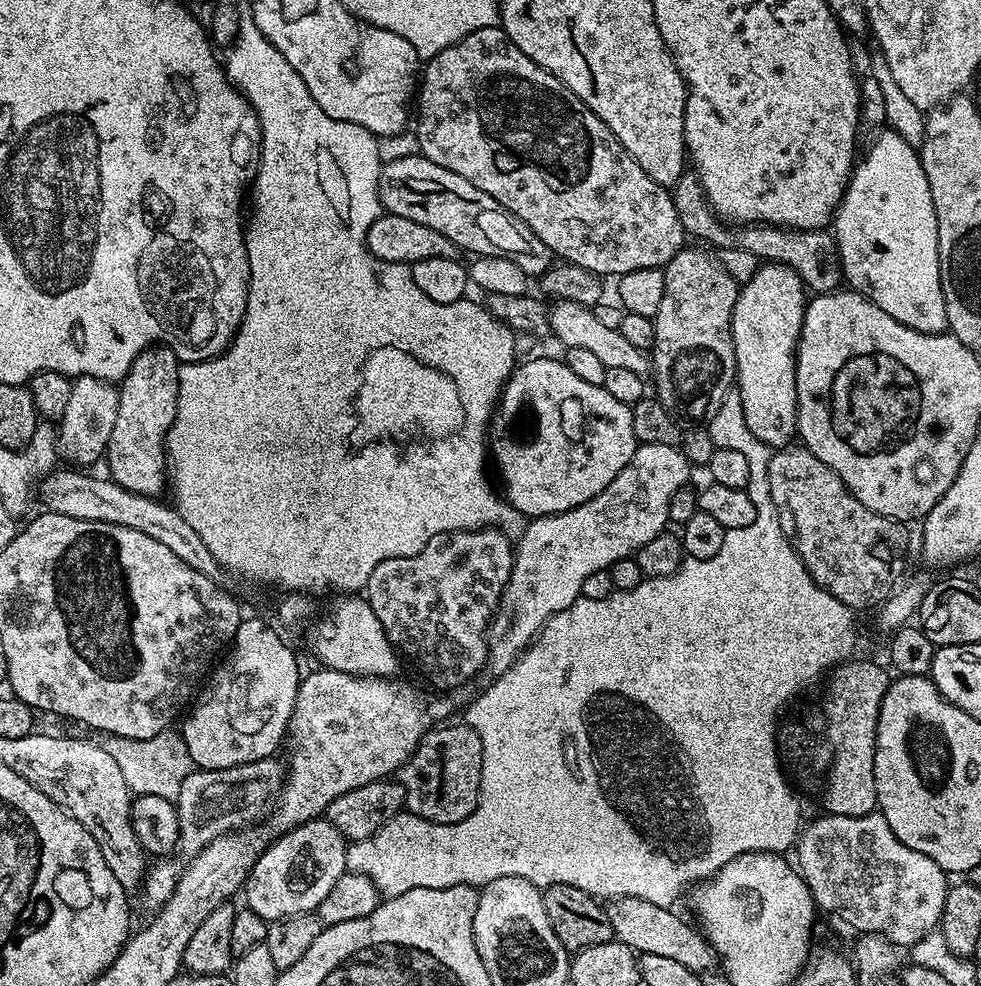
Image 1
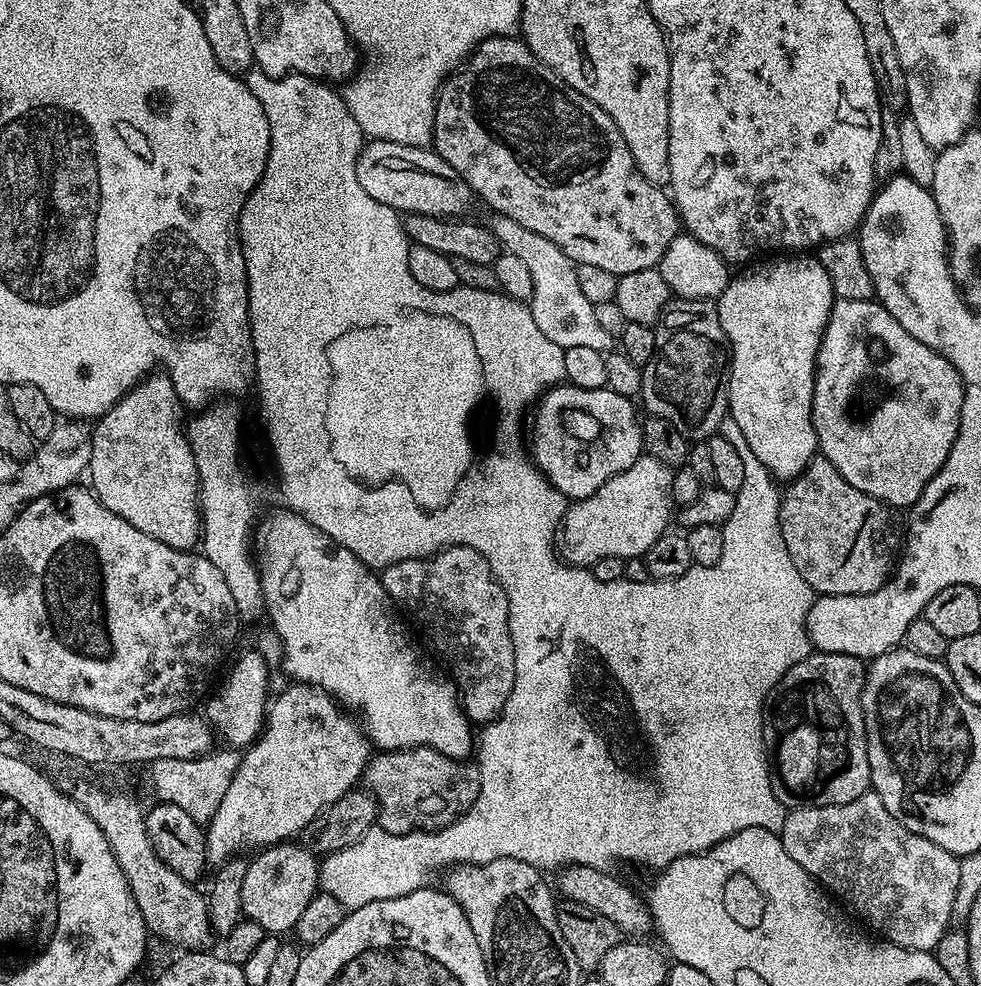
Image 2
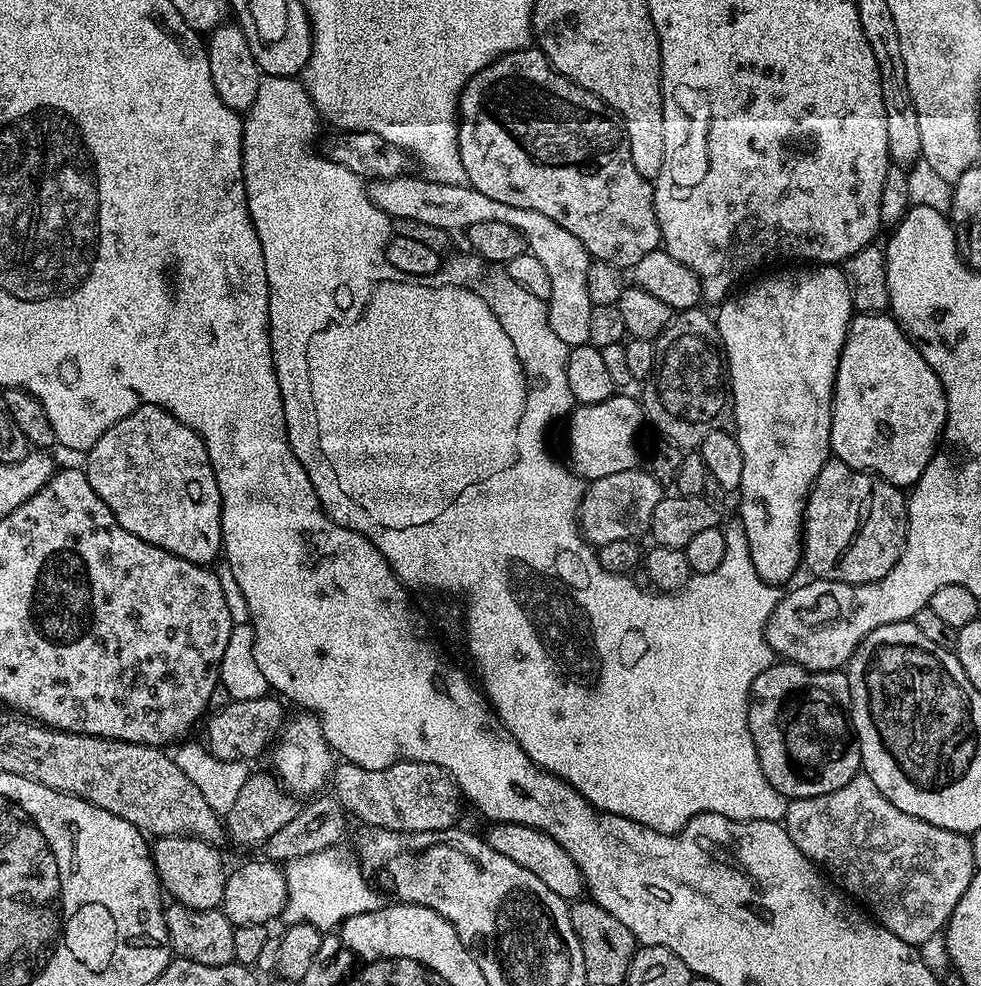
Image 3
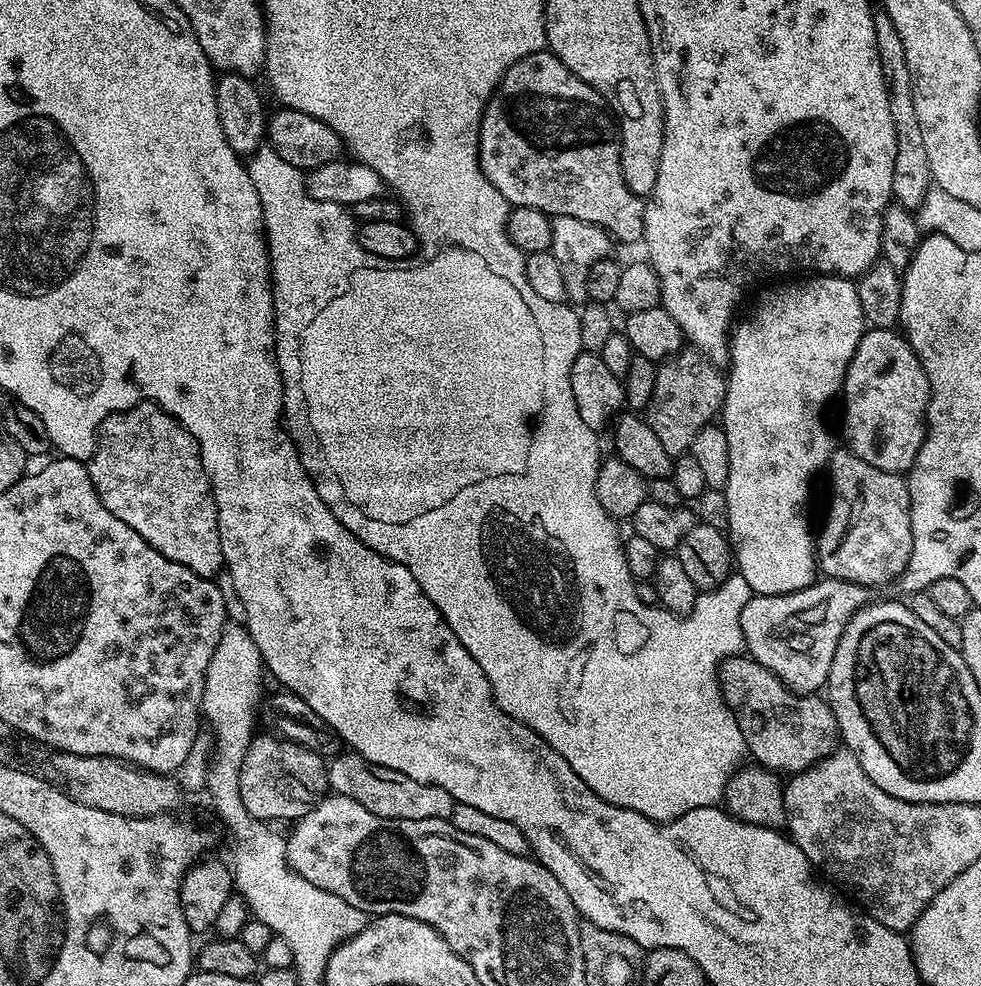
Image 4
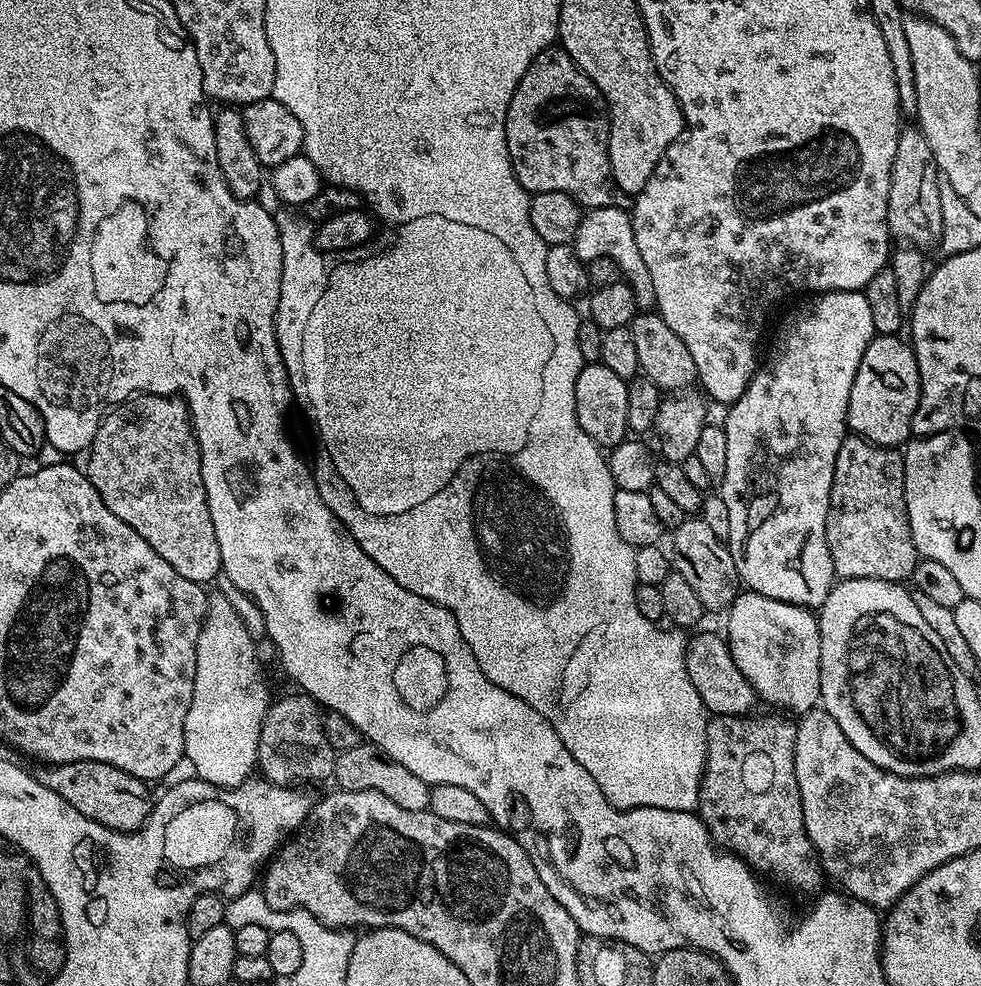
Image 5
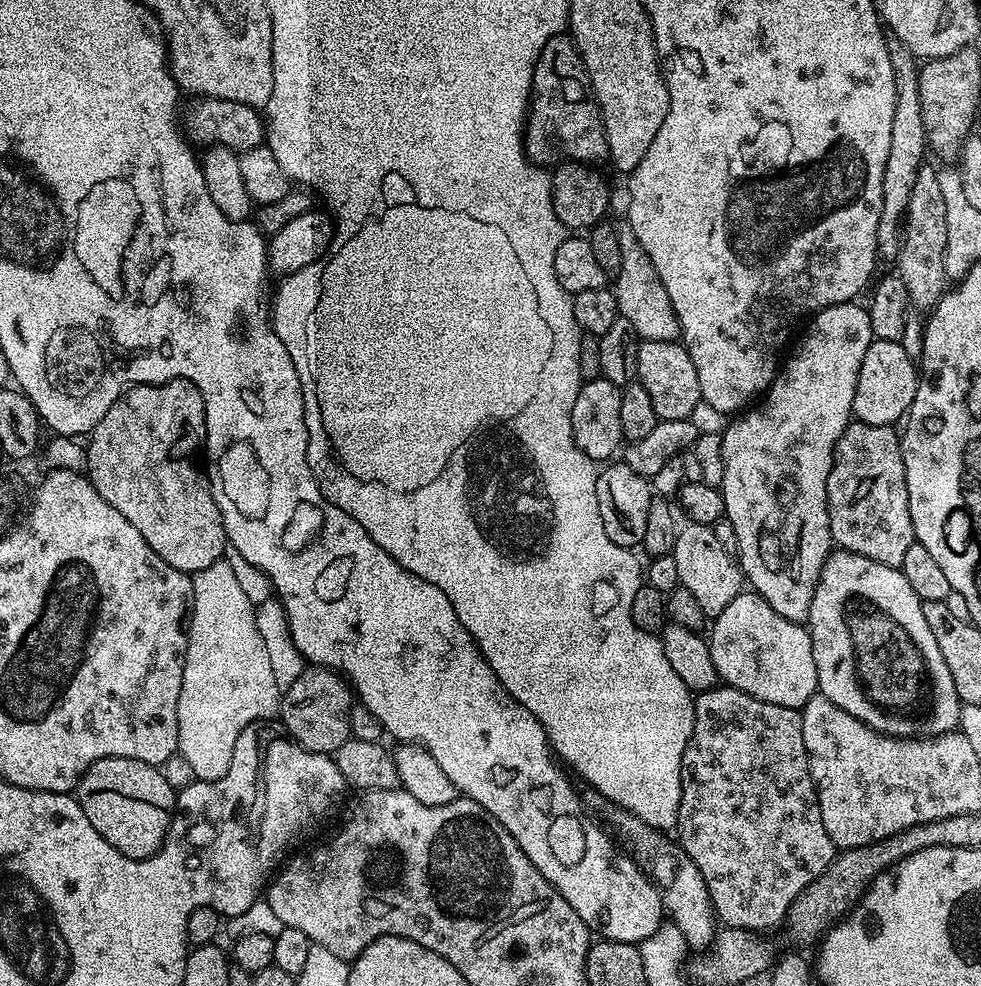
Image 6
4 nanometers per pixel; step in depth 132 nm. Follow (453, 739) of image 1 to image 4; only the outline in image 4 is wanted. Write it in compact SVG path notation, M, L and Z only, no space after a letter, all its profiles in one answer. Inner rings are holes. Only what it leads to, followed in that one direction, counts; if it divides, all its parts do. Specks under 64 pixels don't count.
M351 750L341 751L339 756L331 757L327 770L328 786L335 795L354 798L354 802L366 806L370 814L378 814L380 818L447 820L451 817L454 801L450 794L446 794L446 790L442 790L442 786L406 778L406 774L398 774L398 770L372 764Z

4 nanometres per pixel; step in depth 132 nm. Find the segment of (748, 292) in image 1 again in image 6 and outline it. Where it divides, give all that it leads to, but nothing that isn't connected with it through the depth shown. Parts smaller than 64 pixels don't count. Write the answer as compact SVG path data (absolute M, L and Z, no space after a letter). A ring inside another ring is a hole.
M860 302L823 308L807 324L808 329L800 345L793 350L789 360L787 357L783 361L782 371L772 381L763 399L737 415L733 419L737 420L722 432L724 516L737 534L737 557L743 579L747 583L749 580L751 591L782 614L782 618L795 624L807 621L822 566L834 548L826 482L830 478L832 455L838 438L842 438L853 419L852 403L858 370L874 339L870 314Z

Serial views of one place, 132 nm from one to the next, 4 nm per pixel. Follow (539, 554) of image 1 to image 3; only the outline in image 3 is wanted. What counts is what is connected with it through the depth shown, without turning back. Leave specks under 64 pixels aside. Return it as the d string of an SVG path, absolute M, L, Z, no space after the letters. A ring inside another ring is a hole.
M639 467L622 470L622 474L609 474L607 478L598 478L585 487L584 499L580 502L578 513L578 528L585 540L593 546L606 542L622 542L623 540L636 540L640 535L650 529L650 518L654 514L654 506L658 506L662 495L662 485L651 472L641 470Z

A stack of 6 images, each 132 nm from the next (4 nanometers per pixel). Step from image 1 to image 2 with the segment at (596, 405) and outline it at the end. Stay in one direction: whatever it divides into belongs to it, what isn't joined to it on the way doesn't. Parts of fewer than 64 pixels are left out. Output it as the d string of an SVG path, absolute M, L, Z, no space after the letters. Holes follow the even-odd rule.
M561 382L549 388L534 408L532 440L530 436L533 464L569 501L594 494L594 490L614 478L614 474L630 470L644 452L644 429L641 417L636 417L635 407L629 397L614 394L607 386L582 390Z

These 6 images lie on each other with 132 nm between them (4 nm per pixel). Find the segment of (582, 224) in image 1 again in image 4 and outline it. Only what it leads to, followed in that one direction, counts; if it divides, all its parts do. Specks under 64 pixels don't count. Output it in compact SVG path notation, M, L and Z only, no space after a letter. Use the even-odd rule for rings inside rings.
M541 50L514 62L506 70L506 74L500 79L500 84L492 92L492 97L488 99L488 105L484 107L484 113L480 119L480 169L486 174L486 178L502 194L502 198L508 200L509 205L521 208L530 206L543 212L547 212L549 217L565 216L566 218L582 218L582 222L590 222L594 226L603 228L613 241L624 244L632 244L643 241L644 238L644 205L645 201L641 197L635 196L626 186L626 178L622 176L622 162L620 161L620 141L622 132L616 129L617 117L613 115L602 94L594 90L578 74L574 74L564 65L554 53Z

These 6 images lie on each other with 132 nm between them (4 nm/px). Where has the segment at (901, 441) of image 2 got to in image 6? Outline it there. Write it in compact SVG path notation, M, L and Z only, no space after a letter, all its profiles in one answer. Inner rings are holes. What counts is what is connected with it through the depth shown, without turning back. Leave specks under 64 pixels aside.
M873 339L870 350L866 350L866 358L862 358L862 366L858 370L858 382L852 403L853 417L859 423L874 426L892 426L903 421L908 415L908 408L914 402L917 383L917 365L906 354L900 341Z

